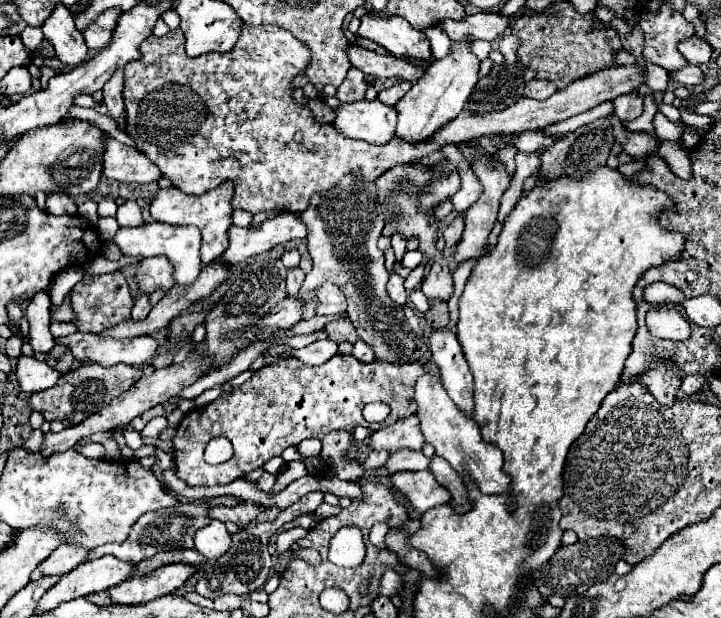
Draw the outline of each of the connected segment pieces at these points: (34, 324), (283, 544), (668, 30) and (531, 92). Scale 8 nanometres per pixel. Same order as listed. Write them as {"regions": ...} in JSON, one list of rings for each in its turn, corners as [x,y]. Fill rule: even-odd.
{"regions":[[[[38,292],[34,300],[28,304],[29,339],[32,348],[36,352],[50,352],[54,348],[54,338],[48,330],[50,326],[50,314],[46,314],[46,308],[50,308],[50,298],[46,292]]],[[[292,528],[292,530],[280,532],[278,538],[276,538],[276,554],[282,554],[282,552],[290,550],[290,546],[294,542],[298,542],[300,538],[304,538],[306,534],[308,534],[308,530],[304,530],[304,528]]],[[[652,2],[640,16],[640,26],[644,30],[644,52],[642,56],[664,68],[680,70],[686,66],[682,54],[678,54],[678,42],[694,34],[694,26],[684,20],[682,14],[672,12],[664,2]]],[[[530,80],[530,82],[526,84],[524,96],[534,98],[534,100],[546,100],[546,98],[550,98],[554,92],[556,92],[554,82],[550,82],[550,80]]]]}

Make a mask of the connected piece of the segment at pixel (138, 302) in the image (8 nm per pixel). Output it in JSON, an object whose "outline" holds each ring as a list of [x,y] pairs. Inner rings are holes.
{"outline":[[[138,294],[134,300],[134,308],[132,308],[132,318],[134,320],[142,320],[146,318],[146,314],[150,312],[150,304],[148,304],[148,294]]]}

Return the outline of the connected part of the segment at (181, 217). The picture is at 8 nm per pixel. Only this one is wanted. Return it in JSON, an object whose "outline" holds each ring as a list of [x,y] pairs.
{"outline":[[[230,180],[222,182],[218,188],[208,190],[202,196],[188,196],[178,188],[168,188],[168,190],[158,190],[150,214],[156,222],[164,224],[194,224],[202,232],[202,262],[210,264],[212,260],[218,260],[222,252],[228,248],[228,228],[232,224],[232,194],[234,194],[234,184]]]}

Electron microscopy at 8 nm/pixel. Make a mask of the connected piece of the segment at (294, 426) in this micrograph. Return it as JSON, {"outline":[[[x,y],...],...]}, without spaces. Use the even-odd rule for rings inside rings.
{"outline":[[[336,354],[322,366],[306,366],[298,358],[284,358],[274,362],[274,366],[264,366],[252,374],[250,380],[246,380],[242,386],[234,388],[232,394],[222,394],[218,400],[204,408],[196,408],[188,412],[182,422],[176,428],[174,436],[174,460],[176,460],[176,476],[182,478],[190,486],[214,486],[214,484],[230,484],[236,478],[246,476],[252,470],[258,470],[264,466],[274,456],[280,456],[288,446],[298,446],[306,438],[318,438],[322,440],[328,432],[332,430],[346,430],[354,434],[356,426],[366,426],[370,430],[380,430],[386,424],[394,424],[396,418],[406,418],[416,412],[416,402],[414,402],[414,384],[422,374],[438,374],[440,370],[434,362],[422,364],[390,364],[390,362],[370,362],[364,364],[356,360],[354,356],[342,356]],[[382,400],[390,404],[390,414],[386,422],[382,424],[368,424],[362,418],[362,408],[368,402]],[[214,436],[226,436],[232,442],[234,448],[234,458],[212,466],[204,462],[204,446],[214,438]]]}

